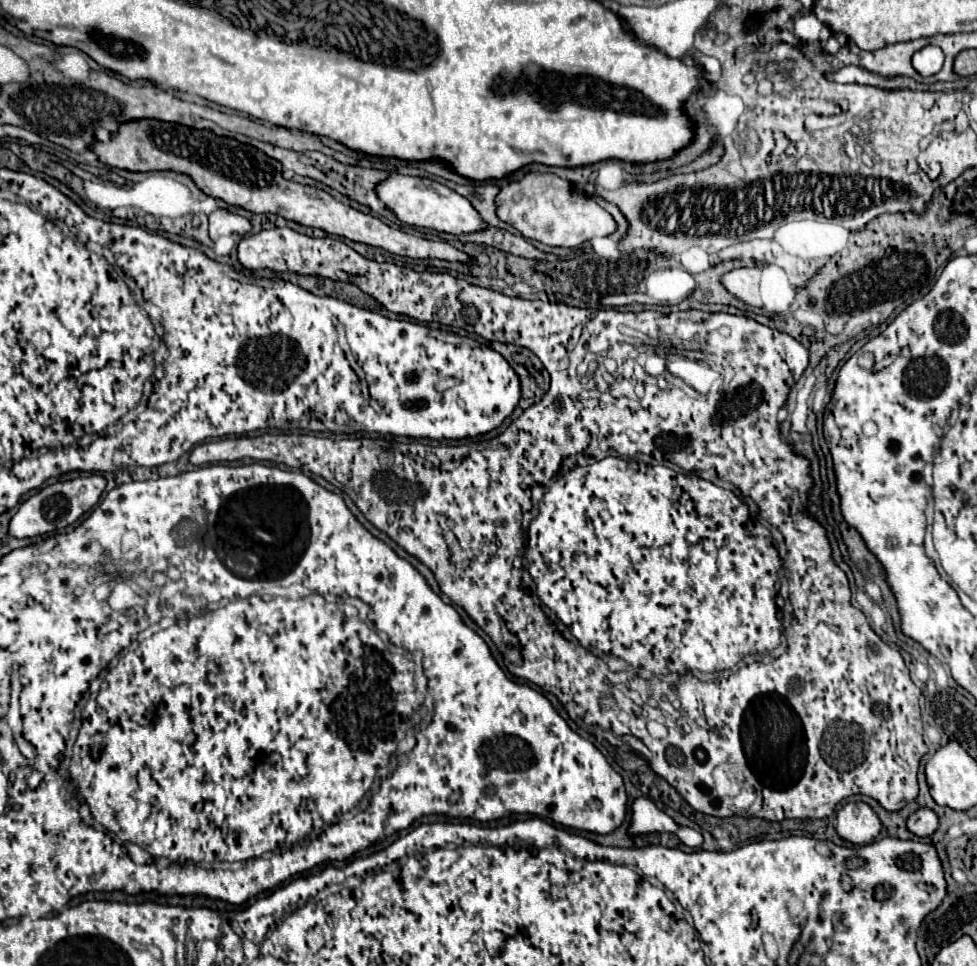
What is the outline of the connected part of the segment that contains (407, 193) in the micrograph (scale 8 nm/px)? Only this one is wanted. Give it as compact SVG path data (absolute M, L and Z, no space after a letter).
M391 174L385 180L377 182L375 194L405 224L431 228L437 232L449 232L449 234L461 234L461 232L467 234L467 232L483 230L483 220L479 218L471 202L441 182L419 178L419 176Z

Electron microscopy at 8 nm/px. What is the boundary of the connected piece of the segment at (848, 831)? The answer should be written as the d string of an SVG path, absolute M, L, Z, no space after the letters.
M849 802L837 812L837 832L853 844L869 844L881 832L881 820L865 802Z

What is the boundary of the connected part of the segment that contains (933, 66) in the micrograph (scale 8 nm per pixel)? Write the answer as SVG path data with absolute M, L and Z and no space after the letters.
M929 44L929 46L925 46L925 48L921 48L919 52L913 54L911 64L921 76L933 76L933 74L937 74L941 70L943 60L945 60L943 50L939 46Z

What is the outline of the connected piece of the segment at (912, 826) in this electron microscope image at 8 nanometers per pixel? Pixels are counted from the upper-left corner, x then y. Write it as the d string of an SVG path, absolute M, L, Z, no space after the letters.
M931 808L915 810L907 820L907 828L917 836L931 836L937 830L937 826L939 826L939 818Z

